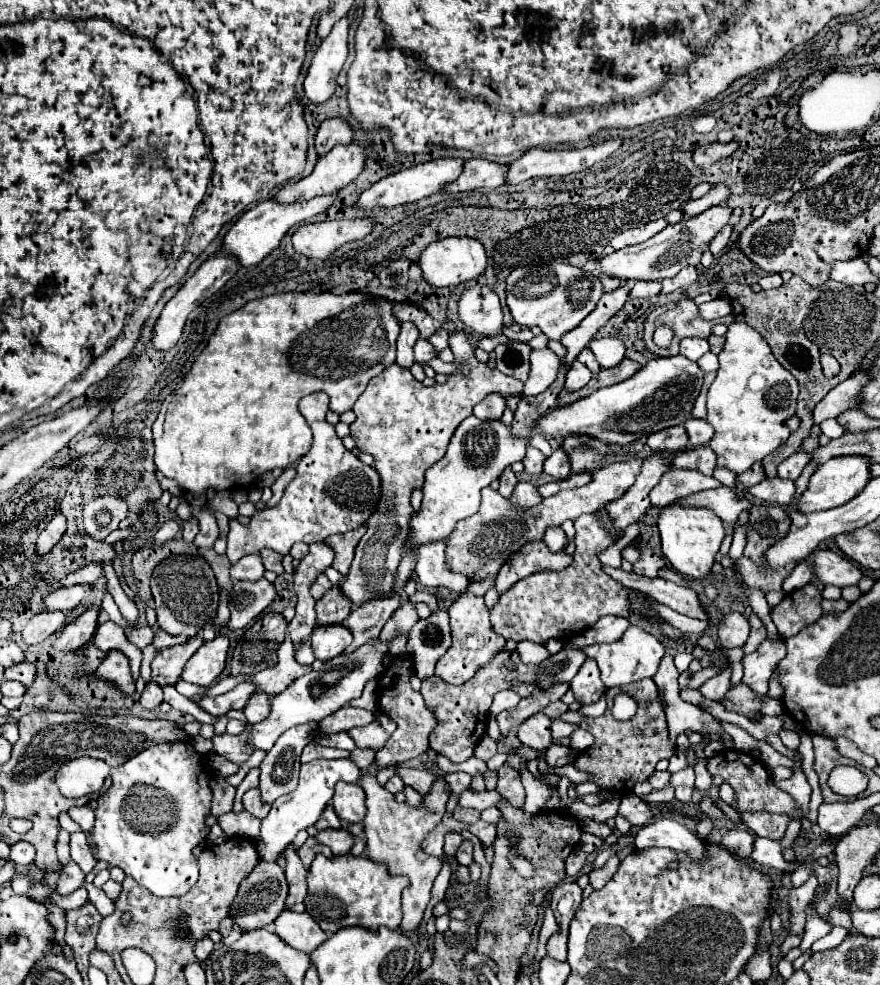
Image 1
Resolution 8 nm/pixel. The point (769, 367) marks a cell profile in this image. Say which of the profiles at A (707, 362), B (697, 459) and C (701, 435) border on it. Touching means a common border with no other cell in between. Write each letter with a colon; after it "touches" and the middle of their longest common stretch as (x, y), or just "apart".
A: touches (718, 362)
B: touches (714, 453)
C: touches (712, 427)

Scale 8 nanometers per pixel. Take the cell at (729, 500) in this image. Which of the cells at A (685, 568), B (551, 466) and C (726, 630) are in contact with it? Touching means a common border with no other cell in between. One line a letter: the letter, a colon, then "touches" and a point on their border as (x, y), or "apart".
A: touches (706, 507)
B: apart
C: apart

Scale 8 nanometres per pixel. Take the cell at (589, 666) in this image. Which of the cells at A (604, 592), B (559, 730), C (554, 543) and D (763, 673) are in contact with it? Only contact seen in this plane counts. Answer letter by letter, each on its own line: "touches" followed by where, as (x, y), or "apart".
A: apart
B: apart
C: apart
D: apart

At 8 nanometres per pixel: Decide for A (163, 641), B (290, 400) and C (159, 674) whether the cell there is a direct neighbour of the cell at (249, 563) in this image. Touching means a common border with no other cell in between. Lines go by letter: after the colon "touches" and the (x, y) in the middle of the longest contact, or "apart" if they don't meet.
A: apart
B: apart
C: apart

